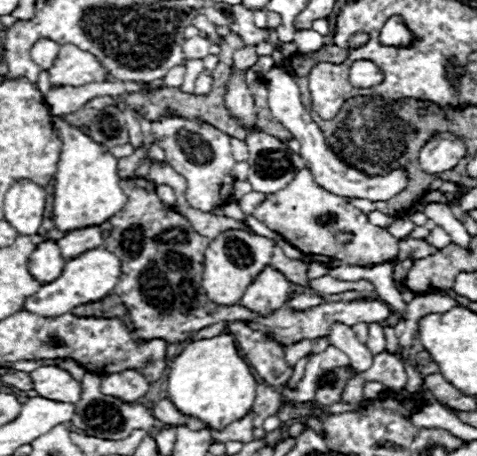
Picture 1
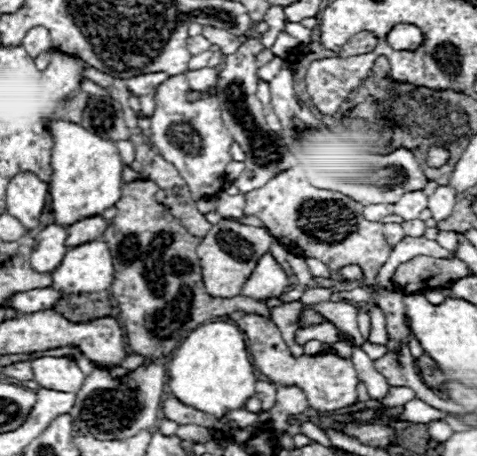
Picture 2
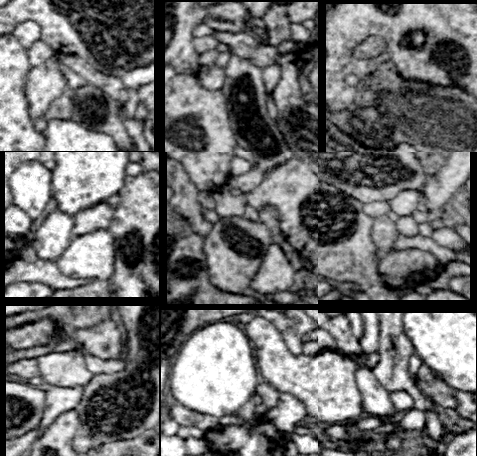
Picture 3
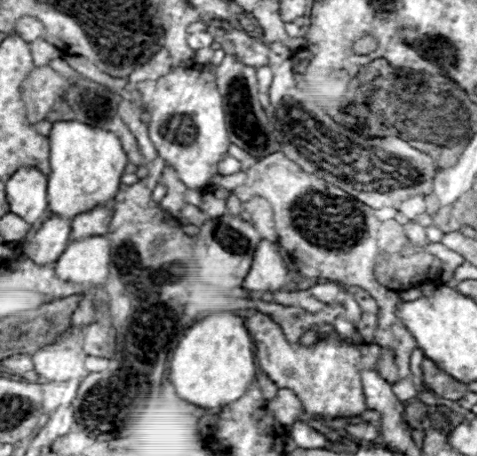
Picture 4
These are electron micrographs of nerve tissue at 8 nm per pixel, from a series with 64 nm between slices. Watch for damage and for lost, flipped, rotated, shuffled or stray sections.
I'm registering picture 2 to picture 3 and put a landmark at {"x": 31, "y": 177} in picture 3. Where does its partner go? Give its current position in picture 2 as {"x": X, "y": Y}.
{"x": 27, "y": 185}

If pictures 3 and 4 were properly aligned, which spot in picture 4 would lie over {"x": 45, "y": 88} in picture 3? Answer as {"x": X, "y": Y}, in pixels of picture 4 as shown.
{"x": 51, "y": 90}

